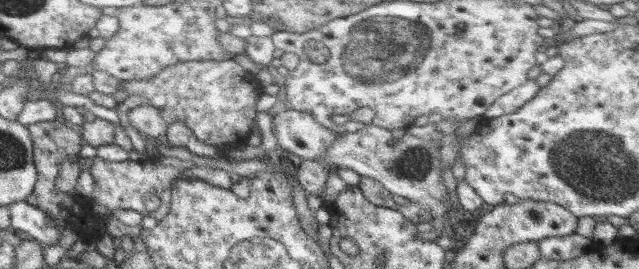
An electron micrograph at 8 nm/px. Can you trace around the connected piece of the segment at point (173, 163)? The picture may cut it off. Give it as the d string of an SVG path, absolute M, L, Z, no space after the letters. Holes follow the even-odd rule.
M98 157L92 158L92 165L88 169L93 177L91 196L88 204L91 202L99 203L109 209L110 213L114 209L123 209L123 213L132 214L136 211L142 217L149 215L156 221L162 219L170 209L170 186L178 177L178 173L184 169L190 168L193 163L189 160L180 160L174 157L147 157L144 161L132 161L127 159L122 162L104 161ZM144 195L156 195L160 201L158 208L148 212L144 208Z

